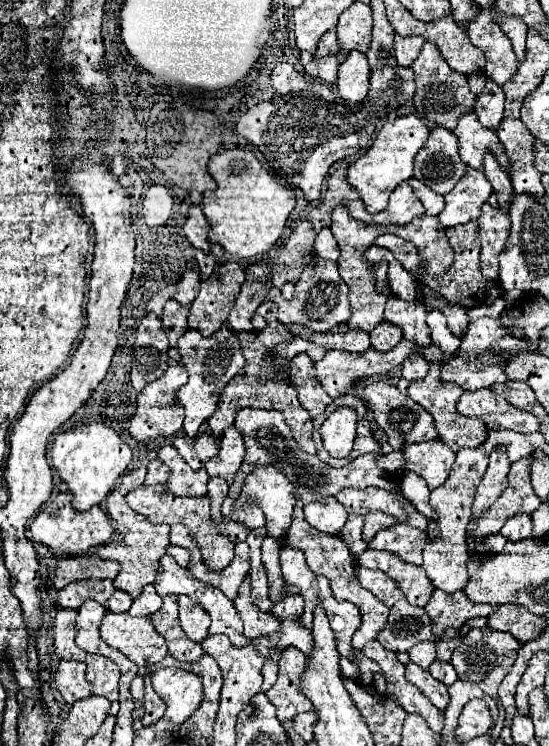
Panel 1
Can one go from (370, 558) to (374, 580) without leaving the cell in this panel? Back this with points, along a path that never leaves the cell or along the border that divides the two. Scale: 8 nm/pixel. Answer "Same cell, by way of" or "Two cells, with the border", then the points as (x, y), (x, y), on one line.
Two cells, with the border (359, 564), (368, 569), (384, 571), (388, 577), (396, 581), (398, 587), (406, 595), (408, 603), (424, 608)

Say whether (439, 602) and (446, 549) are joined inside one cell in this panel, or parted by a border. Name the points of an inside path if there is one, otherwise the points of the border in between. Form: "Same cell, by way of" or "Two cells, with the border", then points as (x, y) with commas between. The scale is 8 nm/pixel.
Two cells, with the border (436, 589), (442, 589), (442, 591), (445, 591), (449, 594), (456, 593), (456, 591), (463, 591)

